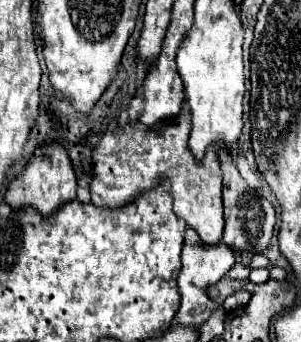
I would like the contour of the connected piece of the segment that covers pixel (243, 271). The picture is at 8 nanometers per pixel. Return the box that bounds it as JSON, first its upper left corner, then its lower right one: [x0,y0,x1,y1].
[227,252,249,280]

